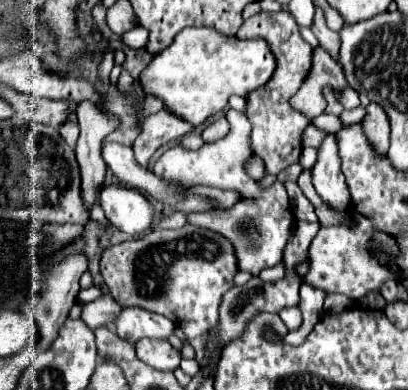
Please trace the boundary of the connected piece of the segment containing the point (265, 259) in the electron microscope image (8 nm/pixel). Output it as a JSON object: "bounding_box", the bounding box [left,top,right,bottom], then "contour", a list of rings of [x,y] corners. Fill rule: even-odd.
{"bounding_box":[155,110,295,276],"contour":[[[227,110],[227,120],[231,124],[231,130],[225,138],[213,142],[213,144],[203,144],[199,150],[185,150],[179,144],[169,148],[161,156],[161,160],[155,164],[155,176],[161,180],[167,180],[169,184],[209,184],[213,188],[221,190],[235,190],[239,192],[241,200],[227,208],[227,210],[217,210],[217,212],[191,212],[187,214],[187,224],[207,228],[213,232],[219,232],[225,236],[235,250],[237,258],[237,268],[239,272],[249,272],[251,276],[259,276],[261,270],[271,268],[281,262],[283,258],[283,248],[287,244],[287,238],[291,234],[291,228],[295,224],[295,216],[291,214],[289,206],[289,196],[285,192],[285,186],[275,180],[271,186],[263,188],[257,180],[253,180],[245,164],[253,156],[251,150],[251,124],[247,116]]]}

